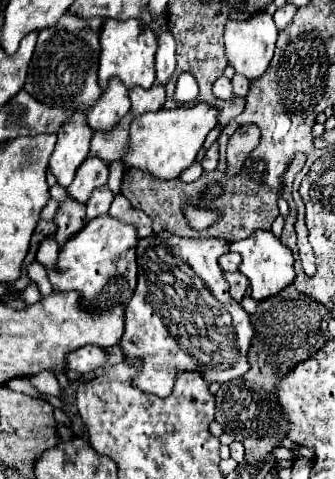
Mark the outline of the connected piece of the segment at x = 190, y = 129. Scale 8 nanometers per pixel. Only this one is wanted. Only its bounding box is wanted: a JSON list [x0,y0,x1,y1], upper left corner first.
[123,104,217,180]

